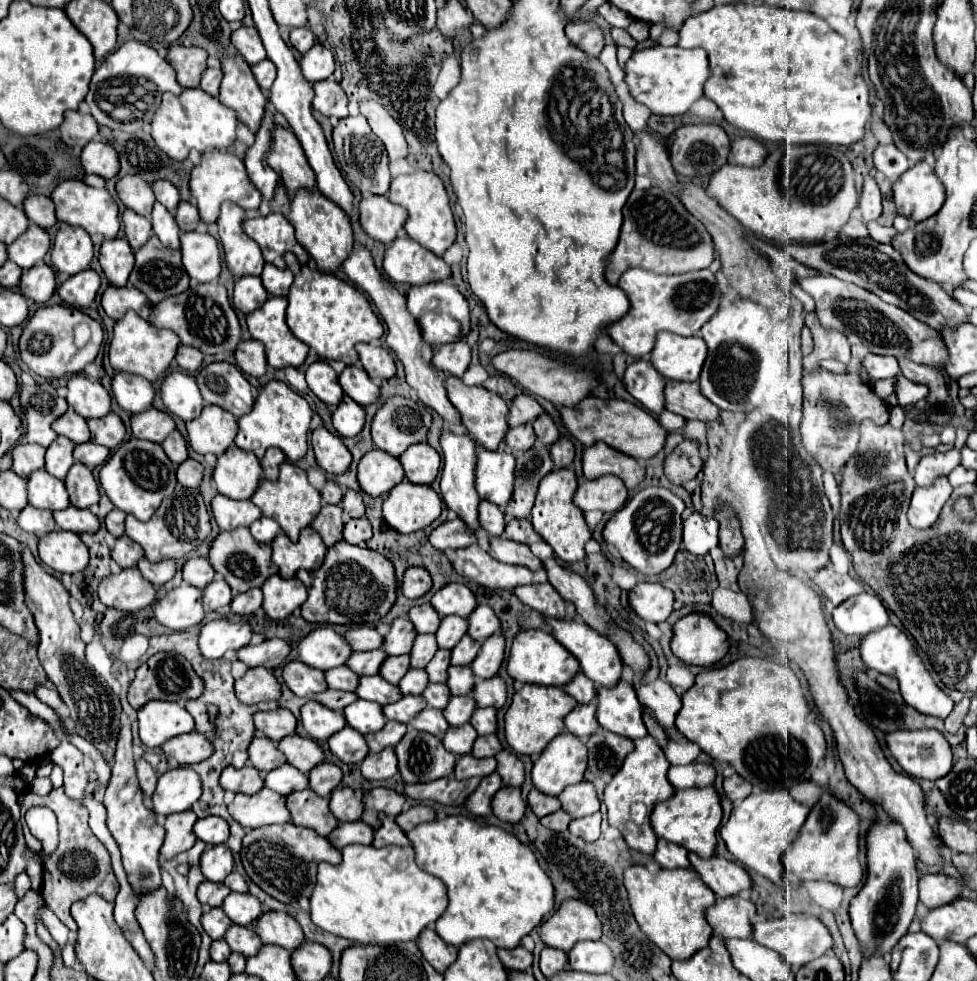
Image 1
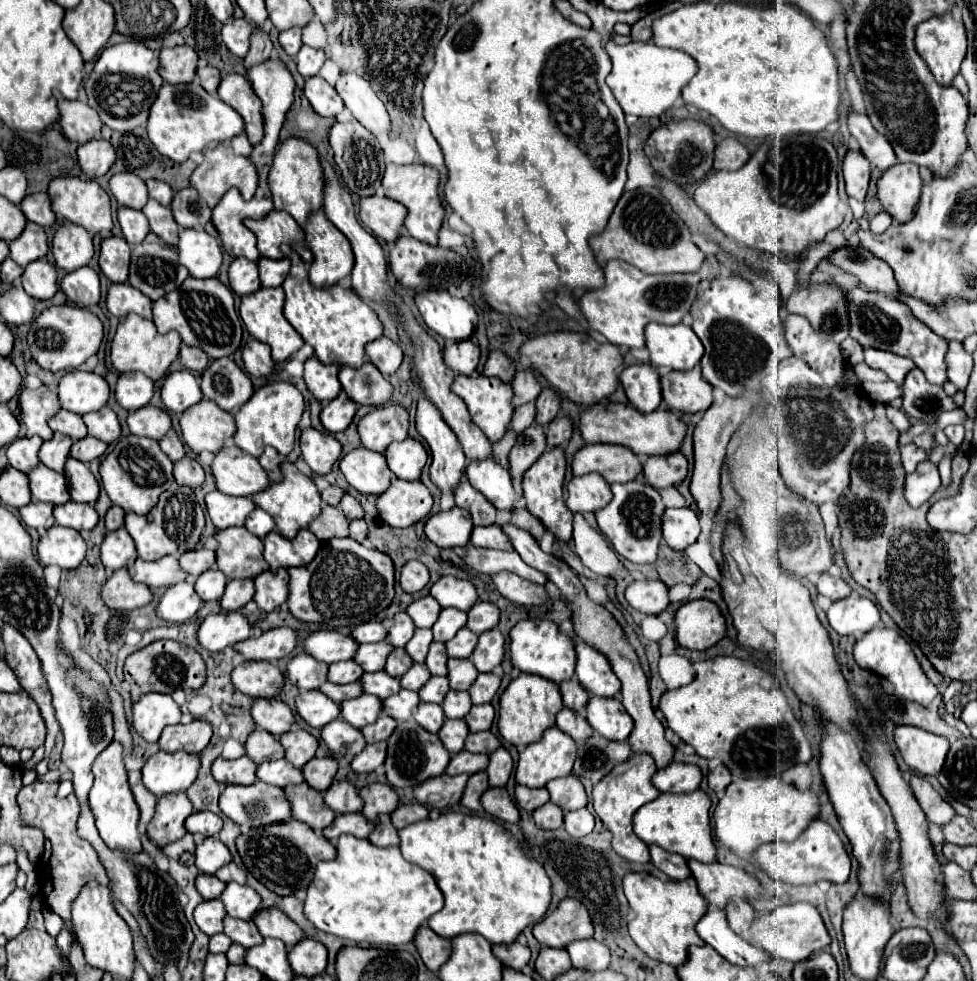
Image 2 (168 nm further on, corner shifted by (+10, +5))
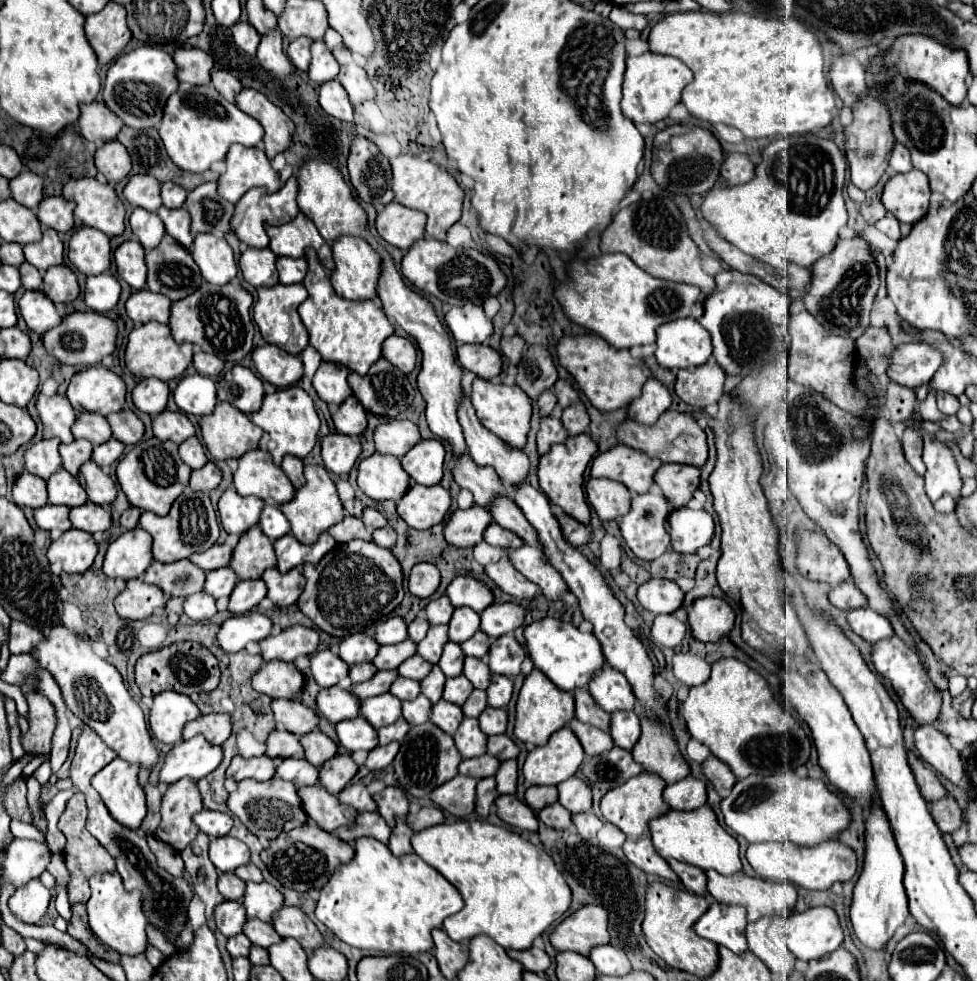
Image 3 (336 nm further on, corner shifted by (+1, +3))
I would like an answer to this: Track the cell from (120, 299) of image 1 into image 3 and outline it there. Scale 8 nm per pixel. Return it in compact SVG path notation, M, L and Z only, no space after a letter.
M149 289L135 291L129 301L127 301L127 313L135 323L147 323L147 321L157 321L157 323L167 323L169 321L169 309L171 301L165 299L165 295L157 295Z

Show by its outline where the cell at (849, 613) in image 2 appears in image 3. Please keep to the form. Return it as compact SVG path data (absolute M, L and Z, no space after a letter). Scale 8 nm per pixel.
M859 607L847 613L847 621L851 629L869 643L877 643L893 635L893 627L889 619L875 613L871 607Z

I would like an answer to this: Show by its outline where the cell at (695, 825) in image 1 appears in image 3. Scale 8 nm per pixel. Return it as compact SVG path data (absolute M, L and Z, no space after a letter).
M703 805L695 811L669 811L657 819L653 819L651 835L653 835L655 849L663 859L685 861L703 871L715 869L721 875L733 875L733 873L741 871L737 839L719 825L717 815L707 805Z

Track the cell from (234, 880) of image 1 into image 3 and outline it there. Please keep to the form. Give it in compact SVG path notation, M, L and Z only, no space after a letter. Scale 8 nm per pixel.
M247 863L247 865L237 867L237 869L235 869L235 875L241 877L243 881L255 881L255 883L261 883L261 881L263 881L261 871L259 871L253 863Z

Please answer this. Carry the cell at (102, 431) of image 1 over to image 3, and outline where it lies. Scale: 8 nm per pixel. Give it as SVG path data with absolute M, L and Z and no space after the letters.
M123 409L119 413L111 413L111 415L107 415L107 421L111 425L113 437L119 439L125 445L139 443L143 433L145 433L143 421L131 409Z

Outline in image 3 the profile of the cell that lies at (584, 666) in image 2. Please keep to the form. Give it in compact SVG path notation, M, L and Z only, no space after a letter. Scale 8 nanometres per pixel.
M607 663L589 683L589 693L593 695L595 703L607 713L633 711L633 707L637 703L625 675L621 675L615 669L609 669Z

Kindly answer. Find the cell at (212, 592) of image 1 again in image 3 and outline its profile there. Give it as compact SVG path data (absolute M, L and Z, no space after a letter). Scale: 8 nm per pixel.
M223 567L223 569L215 569L213 573L207 573L207 581L205 581L205 591L209 595L213 595L215 599L219 597L229 597L233 587L237 585L237 575L233 573L231 567Z

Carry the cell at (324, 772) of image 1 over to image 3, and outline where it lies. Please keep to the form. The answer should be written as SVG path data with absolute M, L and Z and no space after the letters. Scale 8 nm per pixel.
M337 755L323 763L319 769L319 783L331 793L337 795L343 791L343 787L353 779L359 765L351 759L351 755Z

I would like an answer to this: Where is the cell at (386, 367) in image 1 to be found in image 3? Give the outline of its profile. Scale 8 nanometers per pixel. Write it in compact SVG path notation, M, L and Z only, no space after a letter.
M391 335L383 343L383 357L391 361L395 367L399 367L403 373L411 373L417 363L417 349L411 339Z

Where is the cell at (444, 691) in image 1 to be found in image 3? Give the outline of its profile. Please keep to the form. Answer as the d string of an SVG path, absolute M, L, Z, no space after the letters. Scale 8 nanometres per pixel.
M465 675L459 677L451 677L445 683L445 691L443 691L443 699L455 705L463 705L467 695L471 695L473 691L473 683L469 683L469 679Z

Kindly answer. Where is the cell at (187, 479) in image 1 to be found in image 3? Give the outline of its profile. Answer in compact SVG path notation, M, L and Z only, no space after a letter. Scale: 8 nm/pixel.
M205 463L201 469L193 471L191 473L191 481L189 481L189 487L193 491L203 491L203 493L209 493L213 491L217 485L221 483L221 471L215 463Z

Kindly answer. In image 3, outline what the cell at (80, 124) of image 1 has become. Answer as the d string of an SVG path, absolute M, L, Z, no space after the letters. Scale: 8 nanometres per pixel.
M93 101L81 105L79 127L87 141L101 145L113 141L121 131L123 123L121 119L117 119L117 115L113 115L113 111L109 111L109 107L105 107L103 101Z

